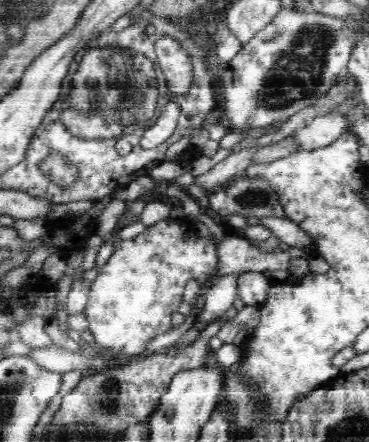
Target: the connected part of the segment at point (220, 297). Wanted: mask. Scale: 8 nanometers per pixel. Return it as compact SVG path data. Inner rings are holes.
M233 273L219 277L205 292L205 303L199 314L199 321L206 326L214 320L224 317L225 312L233 306L233 300L237 298L237 280L239 273Z

